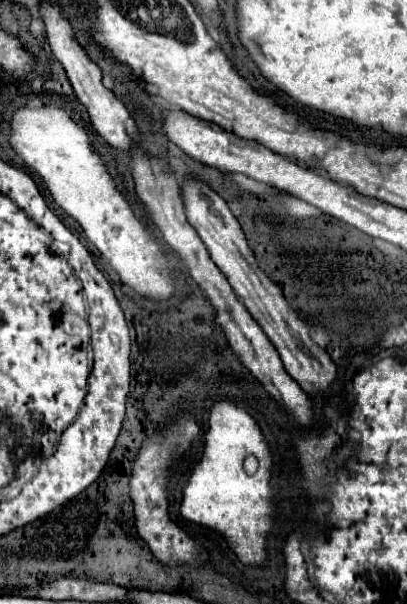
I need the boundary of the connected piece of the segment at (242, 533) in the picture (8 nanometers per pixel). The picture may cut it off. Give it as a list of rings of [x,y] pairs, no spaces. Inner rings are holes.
[[[218,401],[210,409],[210,427],[206,433],[206,447],[200,463],[194,467],[180,513],[184,519],[210,527],[226,535],[234,553],[246,565],[262,565],[266,561],[266,535],[272,529],[272,513],[276,511],[274,493],[270,487],[270,449],[254,419],[230,401]],[[254,455],[258,459],[256,475],[246,475],[244,459]]]

